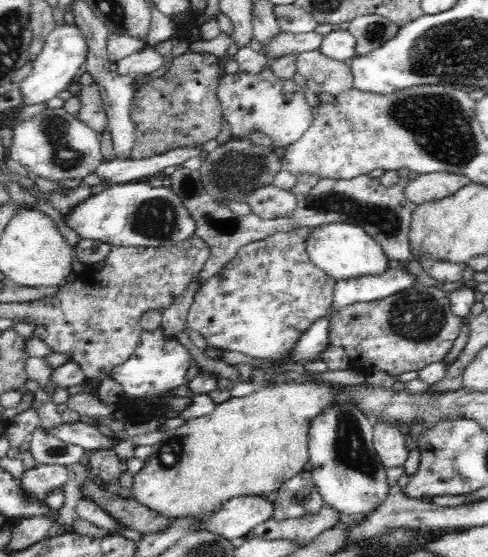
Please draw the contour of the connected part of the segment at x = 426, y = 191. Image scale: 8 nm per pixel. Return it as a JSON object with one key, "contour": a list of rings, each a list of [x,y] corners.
{"contour":[[[444,171],[419,174],[416,179],[410,180],[403,193],[408,201],[422,205],[426,202],[438,201],[443,197],[448,197],[470,182],[472,181],[463,175]]]}

